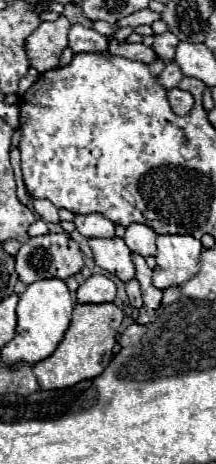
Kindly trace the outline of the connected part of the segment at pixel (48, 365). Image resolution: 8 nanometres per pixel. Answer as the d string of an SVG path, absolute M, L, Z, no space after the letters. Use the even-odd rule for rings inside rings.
M75 304L73 320L57 350L33 366L41 390L57 390L75 386L81 380L99 376L111 360L111 350L117 342L123 312L115 304Z

